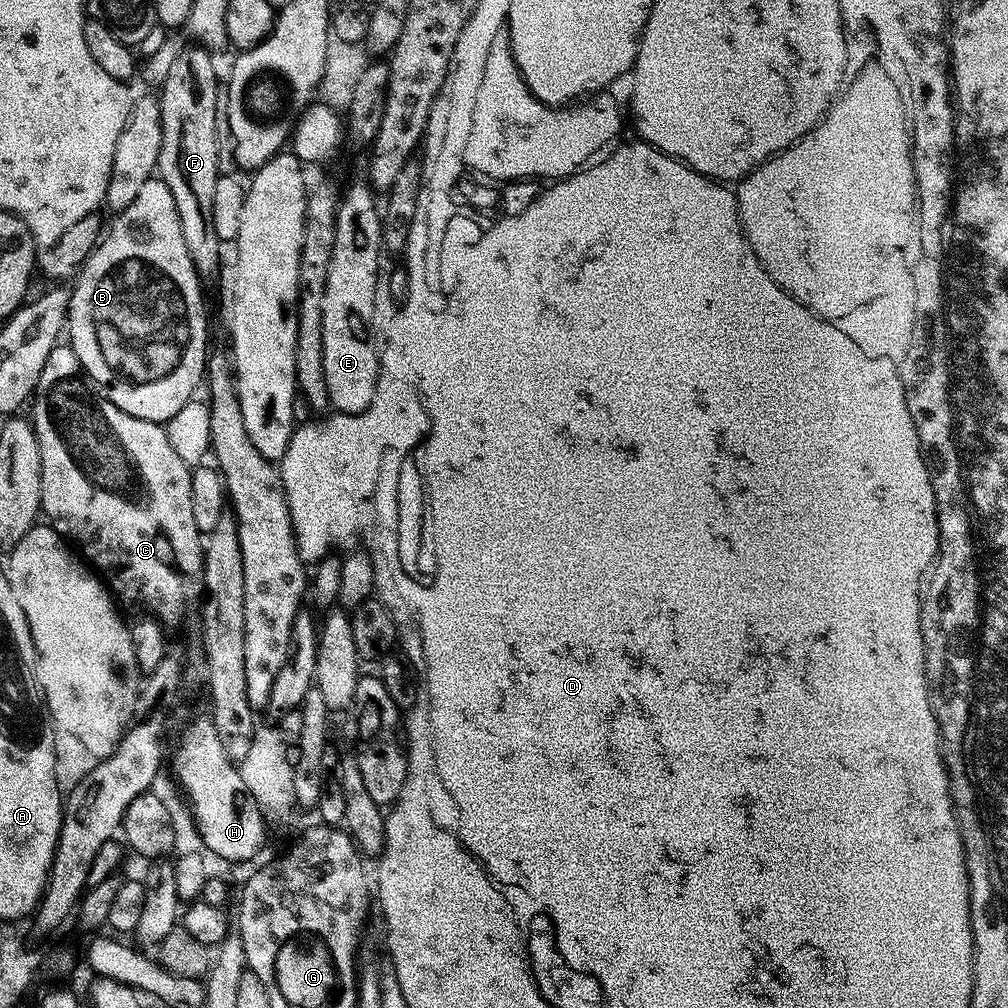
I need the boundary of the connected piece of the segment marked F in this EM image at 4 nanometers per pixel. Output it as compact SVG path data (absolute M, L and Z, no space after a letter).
M192 46L182 53L178 62L171 67L170 78L167 78L159 93L162 110L162 154L160 155L159 179L174 194L176 209L180 211L182 234L186 238L186 250L194 262L201 277L208 278L220 268L220 248L222 242L214 230L214 190L218 186L222 169L220 169L220 140L216 137L216 119L222 116L222 84L216 81L216 64L208 57L209 49L204 46Z

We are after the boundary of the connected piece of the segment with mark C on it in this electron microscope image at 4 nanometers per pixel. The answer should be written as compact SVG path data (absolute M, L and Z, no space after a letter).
M57 346L54 354L50 354L50 362L46 362L46 370L36 388L35 404L34 427L38 446L42 450L42 512L46 520L48 516L47 523L59 536L64 537L65 541L71 542L79 549L83 559L99 573L105 585L114 593L117 601L125 600L126 603L133 604L136 608L149 608L152 611L149 613L165 626L182 623L187 618L192 603L196 599L199 601L206 592L204 584L206 540L198 528L197 519L194 518L193 469L186 462L182 462L182 458L178 458L174 446L170 446L167 427L139 420L118 410L118 406L109 402L92 383L92 379L84 373L82 362L77 358L76 352L71 346Z

